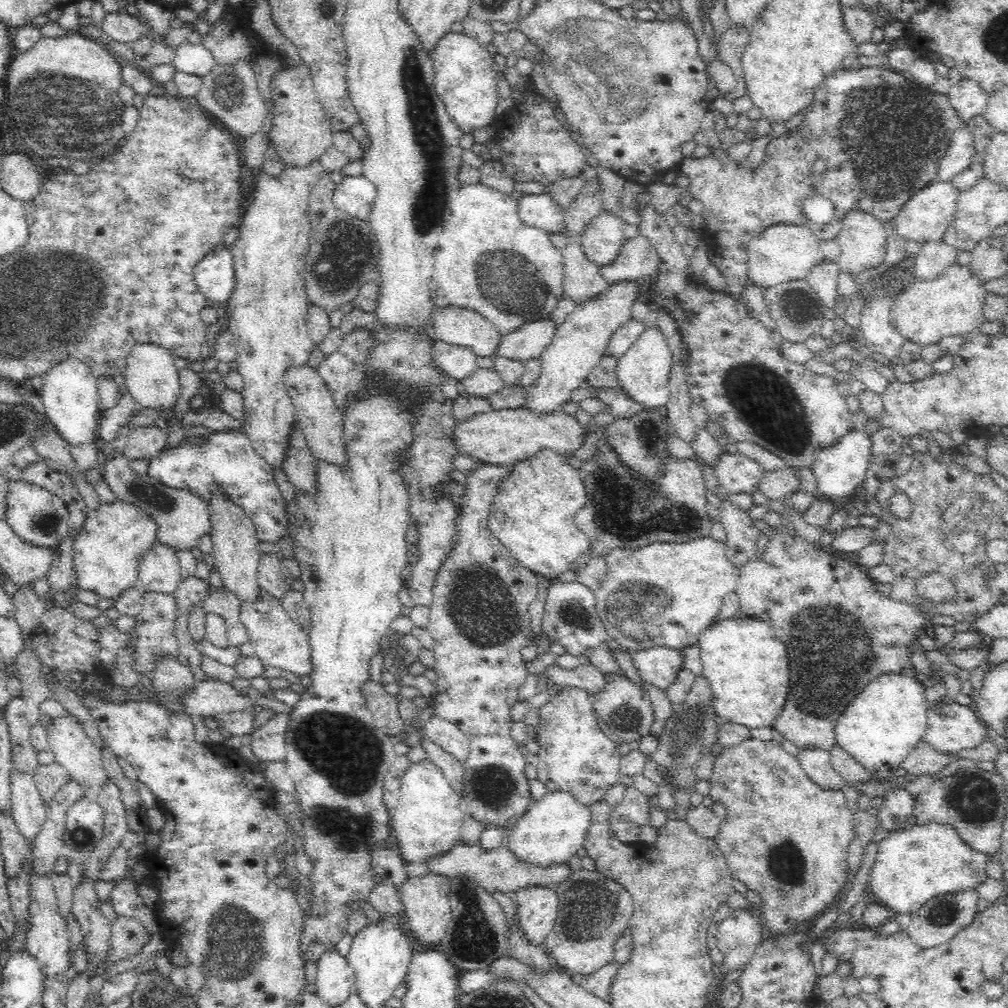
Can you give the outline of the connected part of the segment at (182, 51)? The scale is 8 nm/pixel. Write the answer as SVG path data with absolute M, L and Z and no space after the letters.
M185 41L177 47L175 54L175 70L200 79L208 76L217 65L212 54L202 44L196 45Z

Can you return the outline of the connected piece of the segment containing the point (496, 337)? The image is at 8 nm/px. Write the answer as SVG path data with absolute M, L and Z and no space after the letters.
M439 307L434 314L434 336L456 346L472 348L476 356L495 356L503 335L487 316L478 311L458 307Z

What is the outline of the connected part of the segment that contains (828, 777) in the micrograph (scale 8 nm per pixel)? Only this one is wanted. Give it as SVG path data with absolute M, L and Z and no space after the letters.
M802 746L799 749L797 759L812 780L824 789L840 789L844 785L843 778L832 767L830 751L818 746Z

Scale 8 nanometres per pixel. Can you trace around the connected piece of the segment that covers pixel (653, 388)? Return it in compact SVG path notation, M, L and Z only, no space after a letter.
M656 326L645 328L634 344L614 363L617 386L634 402L646 410L664 406L669 397L667 387L668 369L670 368L671 350L668 348L664 335Z

